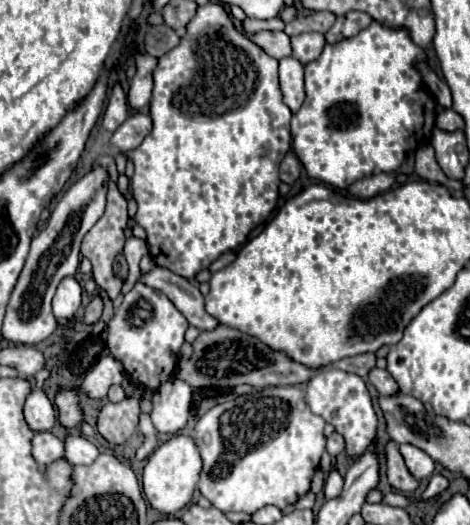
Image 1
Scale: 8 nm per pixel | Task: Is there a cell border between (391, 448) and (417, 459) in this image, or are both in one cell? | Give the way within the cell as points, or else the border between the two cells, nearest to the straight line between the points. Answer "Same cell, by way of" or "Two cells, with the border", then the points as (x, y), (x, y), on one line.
Two cells, with the border (399, 444), (400, 453), (404, 458), (408, 471), (410, 471), (410, 475), (412, 475), (414, 479), (420, 481)

